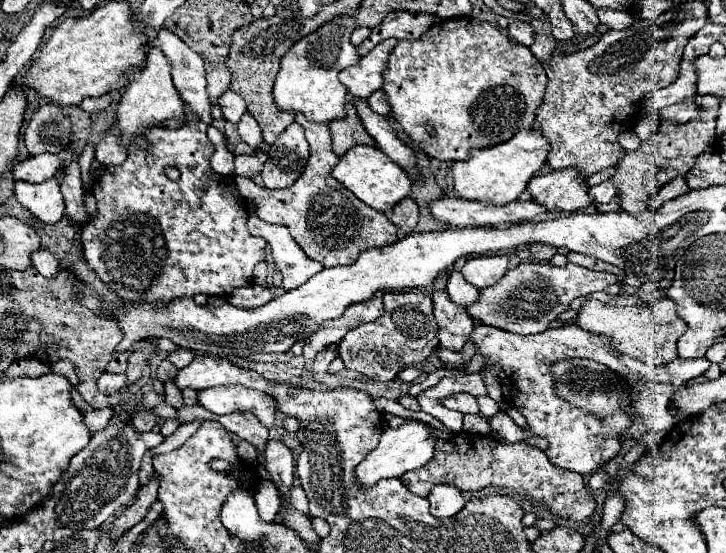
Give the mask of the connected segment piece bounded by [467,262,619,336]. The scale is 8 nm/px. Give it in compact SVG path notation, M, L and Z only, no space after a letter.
M521 262L519 266L507 270L507 274L493 286L479 290L477 304L467 308L467 314L475 322L493 326L513 334L539 334L551 326L551 322L567 312L569 304L597 290L605 290L609 284L617 284L617 276L609 272L593 272L581 266L567 264L563 268L553 266L551 262Z

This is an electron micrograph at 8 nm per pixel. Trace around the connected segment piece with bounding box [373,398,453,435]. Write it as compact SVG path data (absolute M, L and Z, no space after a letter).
M386 398L374 399L374 404L381 413L391 413L401 418L417 419L423 422L427 422L434 428L441 429L444 432L447 432L450 435L453 433L448 430L439 420L432 417L431 415L418 411L414 412L403 408L397 401L387 400Z

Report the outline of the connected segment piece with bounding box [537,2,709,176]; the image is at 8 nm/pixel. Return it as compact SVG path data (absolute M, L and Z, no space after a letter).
M685 2L655 22L639 20L627 30L609 30L587 50L553 56L551 64L545 66L549 82L537 110L539 128L551 142L547 164L553 170L573 166L583 176L615 166L625 154L617 136L633 130L641 114L643 98L649 92L675 82L687 40L707 20L707 6L703 2Z

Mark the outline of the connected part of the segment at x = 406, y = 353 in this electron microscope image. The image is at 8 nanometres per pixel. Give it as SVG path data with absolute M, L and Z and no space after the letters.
M423 290L383 292L383 304L385 304L385 312L383 312L381 320L373 320L369 324L361 324L361 328L353 328L353 332L347 332L343 342L339 344L339 356L343 358L345 368L357 370L377 382L393 380L399 370L423 362L439 346L437 344L437 322L433 320L433 300L427 292L423 292Z

